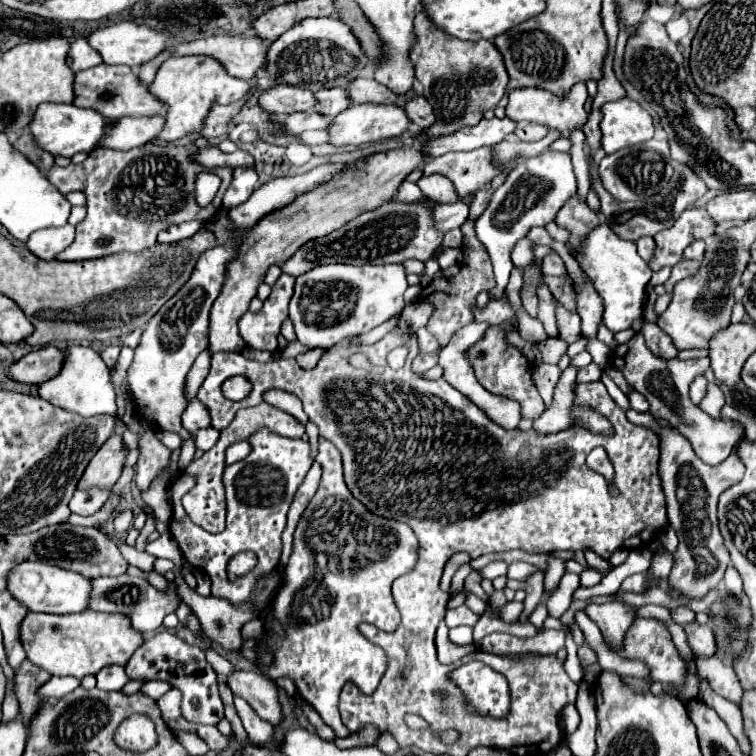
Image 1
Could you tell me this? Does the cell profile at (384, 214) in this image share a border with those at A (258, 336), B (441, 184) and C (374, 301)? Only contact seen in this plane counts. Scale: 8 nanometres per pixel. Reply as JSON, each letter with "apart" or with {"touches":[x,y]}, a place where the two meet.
{"A":{"touches":[289,274]},"B":{"touches":[430,198]},"C":{"touches":[365,263]}}

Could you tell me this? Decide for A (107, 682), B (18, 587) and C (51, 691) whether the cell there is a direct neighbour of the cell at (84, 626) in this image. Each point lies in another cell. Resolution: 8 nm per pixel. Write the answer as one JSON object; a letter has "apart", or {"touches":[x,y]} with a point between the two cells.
{"A":{"touches":[109,665]},"B":{"touches":[56,613]},"C":{"touches":[66,675]}}

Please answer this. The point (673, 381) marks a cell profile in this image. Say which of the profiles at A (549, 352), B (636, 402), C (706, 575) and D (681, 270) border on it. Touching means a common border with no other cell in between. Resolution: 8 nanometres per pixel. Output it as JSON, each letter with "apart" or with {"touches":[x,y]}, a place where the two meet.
{"A":"apart","B":{"touches":[643,397]},"C":{"touches":[695,452]},"D":"apart"}

